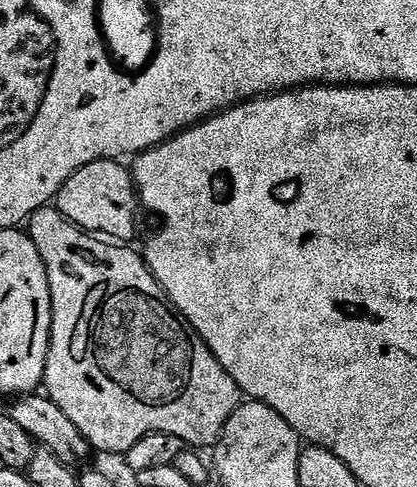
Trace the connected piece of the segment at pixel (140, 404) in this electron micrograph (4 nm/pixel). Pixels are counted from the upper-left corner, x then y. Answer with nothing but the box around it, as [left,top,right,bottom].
[29,205,241,456]

